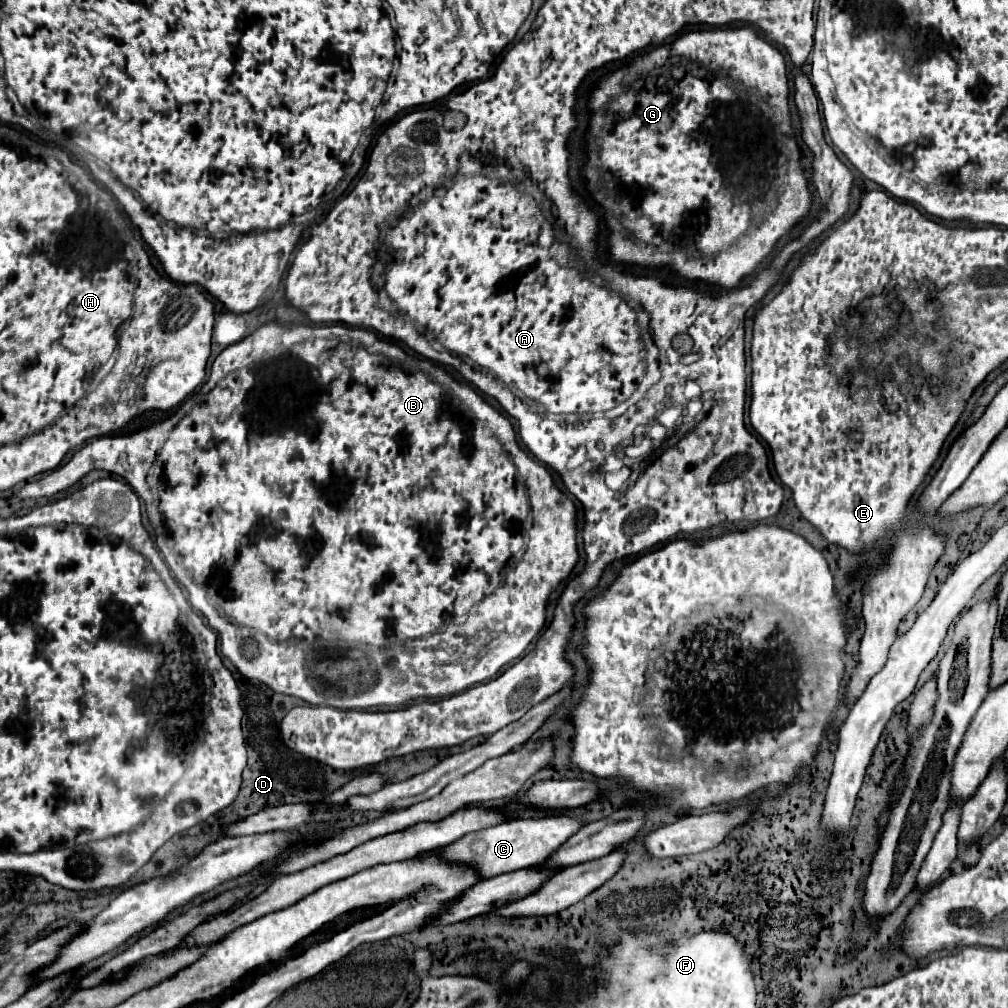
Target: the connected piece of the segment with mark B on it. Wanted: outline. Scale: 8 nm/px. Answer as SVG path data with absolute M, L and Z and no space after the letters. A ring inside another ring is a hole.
M276 323L264 325L250 337L242 339L240 343L226 347L214 359L208 379L200 387L200 391L196 391L190 399L180 405L176 413L132 435L100 437L90 441L66 465L50 471L48 475L36 481L28 481L12 497L16 499L50 497L74 485L90 469L104 469L126 479L132 485L132 489L144 499L150 523L154 525L156 531L154 537L156 547L164 555L178 583L188 591L188 601L193 608L204 615L208 625L220 633L222 653L238 667L238 671L246 679L262 681L276 693L294 695L310 705L330 705L338 709L372 709L372 707L404 707L406 703L422 697L442 699L446 695L460 693L472 687L474 683L488 681L504 665L522 657L530 641L538 635L538 631L544 625L546 601L550 593L558 587L558 583L564 577L570 575L572 567L576 565L578 561L576 507L554 485L554 479L548 473L548 469L538 461L534 461L534 458L516 443L512 425L508 425L508 421L496 409L492 411L492 407L486 401L482 401L478 393L454 381L446 383L446 387L452 389L452 393L456 393L458 397L452 399L452 395L448 395L448 389L438 379L434 379L436 373L432 371L434 369L432 363L424 363L414 357L406 357L406 361L394 357L390 359L388 355L382 353L374 355L350 343L352 339L348 331L342 329L342 325L312 325L312 327L310 325L280 327ZM312 339L324 339L322 351L290 351L294 345ZM428 373L432 373L434 377L430 379ZM368 647L374 647L370 665L372 671L362 671L362 689L348 687L350 689L348 693L352 695L338 693L334 697L326 697L310 685L304 669L308 653L310 659L314 659L314 663L324 665L326 671L328 665L338 667L368 661Z

